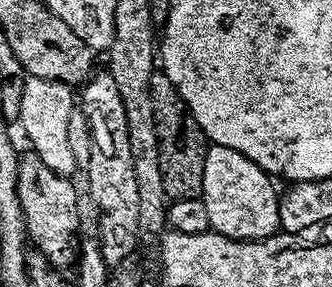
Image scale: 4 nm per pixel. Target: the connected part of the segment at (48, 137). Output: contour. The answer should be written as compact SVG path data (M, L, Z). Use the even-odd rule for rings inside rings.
M28 76L23 82L21 111L18 124L23 125L23 133L31 140L30 148L52 171L64 175L74 174L77 166L73 150L69 148L69 115L77 108L77 97L72 86L61 81L46 81L44 78Z

